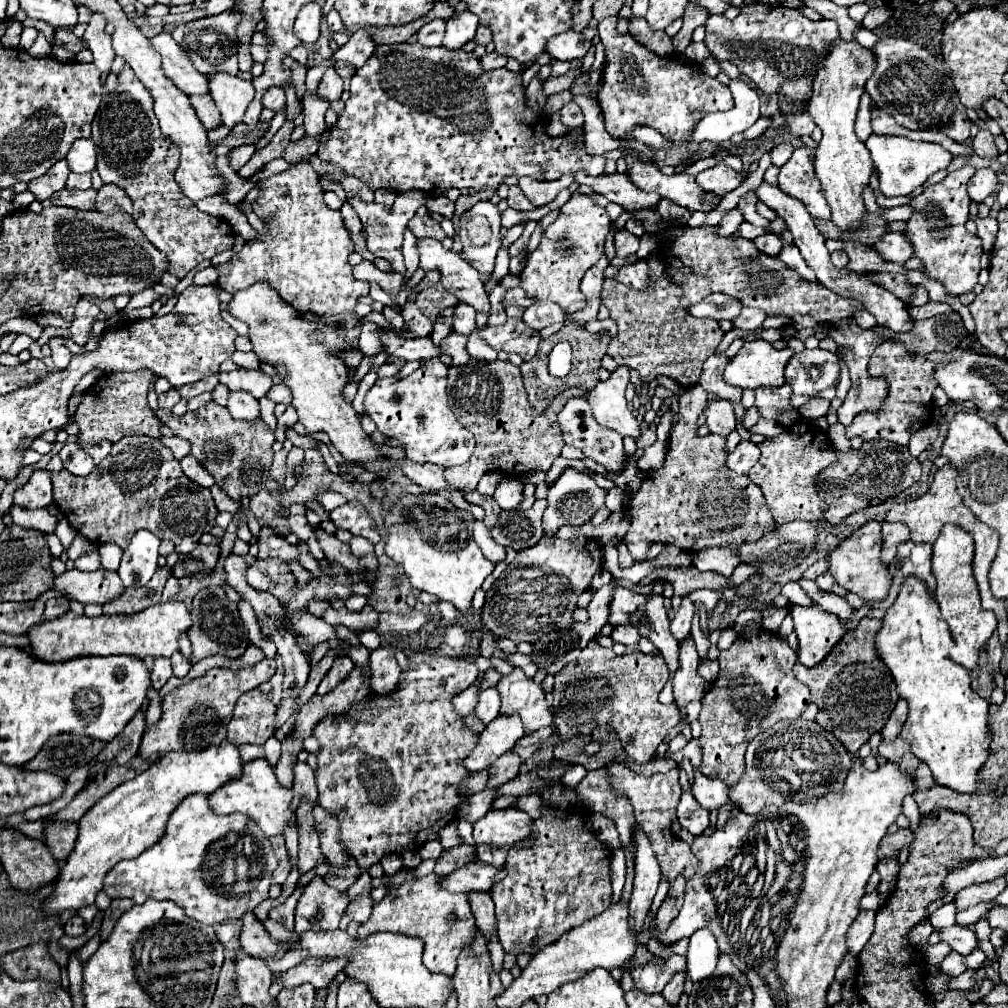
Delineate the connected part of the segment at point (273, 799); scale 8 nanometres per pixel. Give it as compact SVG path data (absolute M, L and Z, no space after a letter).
M256 758L256 760L244 762L240 778L228 780L218 790L210 792L206 798L208 798L208 804L210 804L214 814L240 812L240 814L248 816L266 836L282 834L282 830L284 830L284 826L288 822L296 822L296 814L294 814L294 810L290 806L292 790L278 784L278 780L274 778L272 766L264 758Z

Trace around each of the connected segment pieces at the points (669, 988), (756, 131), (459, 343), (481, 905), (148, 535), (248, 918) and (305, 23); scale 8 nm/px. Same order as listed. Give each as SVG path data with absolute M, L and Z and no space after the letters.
M682 972L682 974L676 974L676 976L674 976L666 986L664 986L662 996L666 998L668 1004L672 1004L672 1006L678 1004L680 994L682 994L682 986L684 986L684 980L686 980L686 974Z
M760 118L752 128L748 128L748 130L744 132L746 140L754 140L754 138L758 138L768 126L770 126L770 120L768 120L768 118Z
M452 332L448 338L442 340L440 350L442 354L448 354L452 358L452 366L462 366L470 360L470 356L466 354L466 340L468 340L466 336L456 332Z
M468 892L470 896L470 906L472 906L472 914L476 918L476 926L482 930L482 934L486 938L490 938L492 934L496 934L494 930L494 902L490 898L490 894L484 892Z
M138 530L134 534L128 548L124 550L124 556L118 568L118 576L124 582L124 586L138 588L138 586L144 586L152 578L158 566L156 562L158 546L160 546L160 540L152 532Z
M246 912L242 918L242 932L240 932L240 946L246 954L254 958L268 958L268 956L282 956L282 950L276 940L268 936L264 926L254 918L252 912Z
M308 2L302 6L302 10L298 12L296 24L294 24L294 34L302 40L302 42L316 42L320 36L320 18L322 18L322 10L316 2Z

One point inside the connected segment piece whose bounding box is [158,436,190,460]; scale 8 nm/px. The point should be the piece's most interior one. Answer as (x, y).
(180, 448)

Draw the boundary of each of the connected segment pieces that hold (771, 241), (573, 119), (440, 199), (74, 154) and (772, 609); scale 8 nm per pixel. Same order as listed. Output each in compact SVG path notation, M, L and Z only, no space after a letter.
M762 234L762 236L754 238L754 244L758 246L758 250L762 250L764 254L770 254L770 256L778 256L782 250L782 238L778 234Z
M574 102L564 104L564 106L562 106L562 110L560 110L560 120L562 120L562 124L564 124L564 126L568 126L570 130L572 130L572 128L576 128L576 126L582 126L584 116L582 116L580 106L578 106L578 104L574 104Z
M438 194L438 196L430 196L428 200L426 200L426 208L428 208L428 212L440 212L442 216L446 216L446 218L452 218L452 214L454 214L454 202L450 202L446 196L442 196L442 194Z
M92 138L74 140L66 154L66 162L72 172L92 172L96 168L96 154L94 154Z
M766 606L762 610L762 626L770 632L776 632L778 626L782 624L782 620L788 616L786 608L778 608L778 606Z

